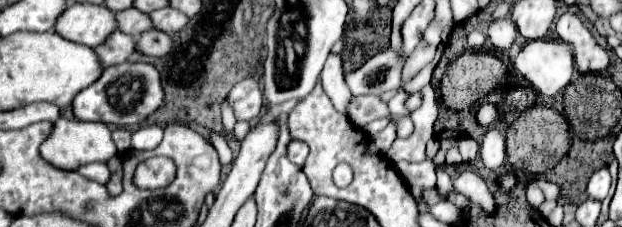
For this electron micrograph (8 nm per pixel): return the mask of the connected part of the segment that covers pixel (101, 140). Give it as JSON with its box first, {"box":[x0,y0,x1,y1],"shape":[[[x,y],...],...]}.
{"box":[40,117,116,171],"shape":[[[60,117],[54,123],[54,131],[46,137],[46,141],[40,145],[40,155],[46,159],[50,165],[66,171],[76,171],[80,165],[86,163],[106,163],[110,157],[116,155],[114,141],[110,137],[110,129],[106,123],[86,123],[78,119],[64,119]]]}

